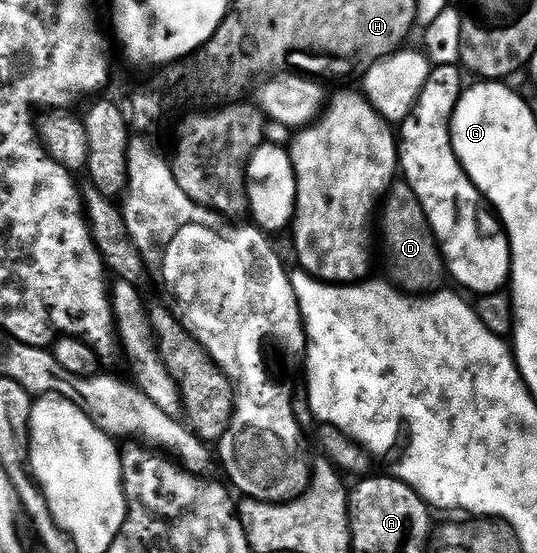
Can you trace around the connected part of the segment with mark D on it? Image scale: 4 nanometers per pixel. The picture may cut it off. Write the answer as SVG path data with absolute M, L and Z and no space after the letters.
M406 181L392 182L382 200L377 227L383 230L383 259L391 274L390 282L407 293L434 292L442 284L439 282L443 275L445 279L445 264L429 221L421 209L421 201L417 201L417 193L413 193Z

